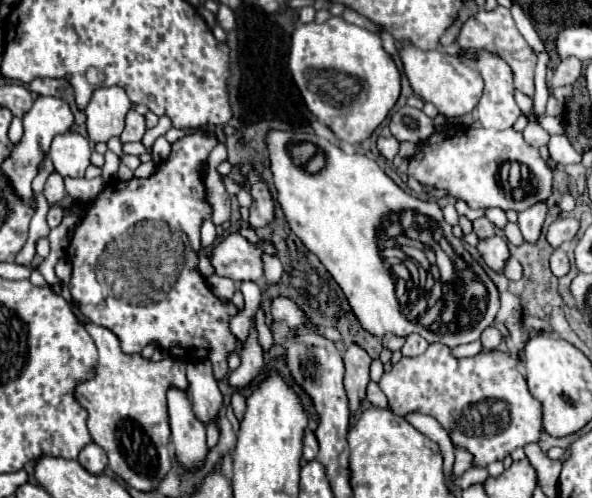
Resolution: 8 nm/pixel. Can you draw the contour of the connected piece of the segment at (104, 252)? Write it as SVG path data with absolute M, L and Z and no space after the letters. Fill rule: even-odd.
M207 126L205 130L209 136L193 134L177 140L171 156L153 176L131 178L127 182L111 180L93 202L81 206L81 216L67 248L67 258L73 264L69 290L79 302L81 314L89 322L111 330L119 338L125 354L139 354L147 344L159 344L159 348L163 348L169 356L185 362L211 360L213 354L215 380L223 380L229 372L227 358L237 346L237 338L231 332L229 322L239 314L239 310L231 300L217 298L199 272L199 230L201 222L211 216L211 206L207 204L205 184L197 176L195 166L207 160L211 148L217 144L213 126Z

